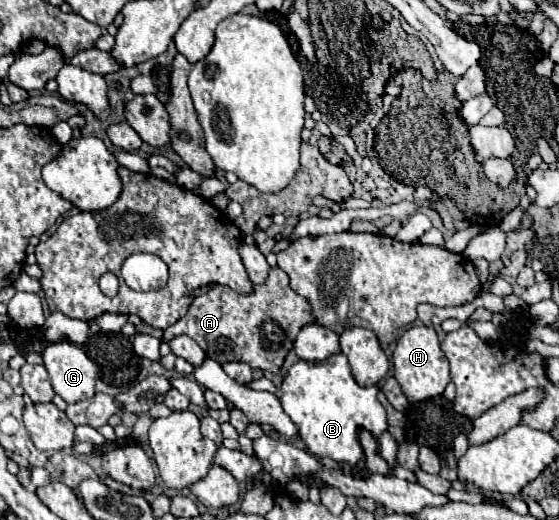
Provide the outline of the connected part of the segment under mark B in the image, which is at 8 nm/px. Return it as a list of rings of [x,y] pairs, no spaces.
[[[343,353],[325,361],[309,363],[297,361],[281,385],[281,405],[289,419],[297,425],[299,437],[307,451],[315,457],[329,457],[337,463],[355,467],[357,477],[367,477],[365,467],[359,465],[363,449],[359,443],[359,429],[367,429],[375,439],[387,431],[385,409],[377,399],[377,387],[361,387],[351,375],[349,361]]]

